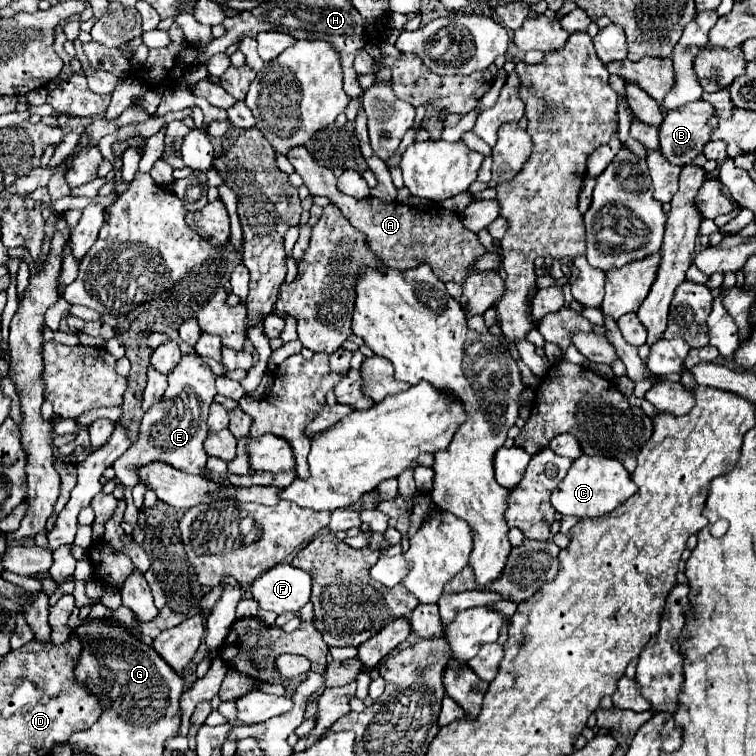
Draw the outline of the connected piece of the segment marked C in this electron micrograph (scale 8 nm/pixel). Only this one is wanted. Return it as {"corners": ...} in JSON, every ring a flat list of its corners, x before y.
{"corners":[[582,455,578,457,564,481,556,487,552,493,552,507,562,515,576,515,576,517,600,517,604,513,614,511,618,505,622,505,630,495,634,495,638,487,634,485,630,473,624,469,624,465,616,459,608,457,590,457]]}

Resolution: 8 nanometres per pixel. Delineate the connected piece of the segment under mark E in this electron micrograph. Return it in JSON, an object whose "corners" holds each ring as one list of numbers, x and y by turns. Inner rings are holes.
{"corners":[[188,353,188,355,182,355,182,361,170,371,168,375,168,389,166,393,162,395,162,399,158,403,154,403,146,413,144,413,144,419,142,419,142,425,140,425,140,437,138,441,122,455,124,461,128,463,134,463,134,465,146,465,146,463,152,463,152,461,164,461,180,471,186,471,186,473,200,473,204,475,204,467,206,467,206,451,202,449,202,441,206,439,208,435,208,425,206,425,206,417,208,417,208,407,212,405,214,401,214,395,216,395,216,387,214,387,214,379,216,375,212,373,212,369,194,353]]}

